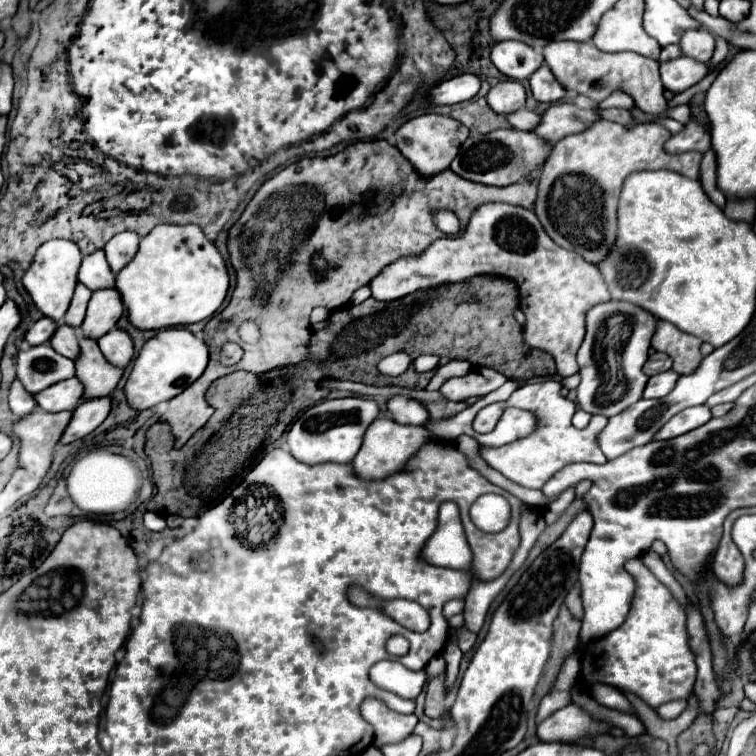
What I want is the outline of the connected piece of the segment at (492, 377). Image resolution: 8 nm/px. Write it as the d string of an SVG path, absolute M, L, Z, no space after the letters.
M473 367L465 377L453 377L441 385L441 395L447 401L463 401L469 397L479 397L495 391L505 383L499 371L489 367Z

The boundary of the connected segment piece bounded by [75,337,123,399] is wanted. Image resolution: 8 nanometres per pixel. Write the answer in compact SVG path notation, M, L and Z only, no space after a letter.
M81 337L79 345L81 345L81 355L75 361L75 367L77 367L75 377L85 385L83 399L103 397L113 393L113 389L117 387L123 375L123 369L105 361L95 339Z

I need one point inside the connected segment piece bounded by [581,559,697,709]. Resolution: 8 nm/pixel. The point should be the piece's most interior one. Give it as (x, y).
(648, 655)

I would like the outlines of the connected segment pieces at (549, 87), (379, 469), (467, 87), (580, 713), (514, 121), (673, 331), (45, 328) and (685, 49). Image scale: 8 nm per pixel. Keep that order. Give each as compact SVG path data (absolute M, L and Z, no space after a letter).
M547 65L539 67L531 79L531 93L537 101L543 101L543 103L555 103L555 101L561 101L565 97L565 89L561 87L561 83L553 77L551 69Z
M379 417L373 421L373 425L367 429L363 445L357 453L357 463L353 461L351 467L355 471L355 475L363 481L379 481L379 479L387 479L399 471L405 471L407 463L411 461L411 457L415 457L415 453L435 441L437 437L427 431L425 427L411 427L411 425L399 425L397 421L391 421L389 417Z
M457 75L449 81L441 81L437 87L431 89L431 101L433 105L453 105L473 99L479 93L481 77L479 75Z
M573 703L555 711L537 727L537 735L541 741L561 741L561 743L573 743L583 735L587 737L593 733L607 733L607 731L609 725L593 721L581 707Z
M519 109L519 111L511 113L511 115L507 115L507 121L515 129L529 131L529 129L533 129L539 123L539 115L533 113L533 111L527 111L527 109Z
M659 321L659 327L655 331L651 345L673 359L673 371L679 375L693 373L703 359L699 351L701 339L681 331L679 327L667 321Z
M41 317L41 319L27 331L25 339L27 339L29 345L41 345L41 343L47 343L47 341L53 337L55 329L57 329L57 323L55 323L55 321L51 321L49 317Z
M693 29L693 31L683 33L679 47L681 47L683 55L687 55L695 61L701 61L701 63L709 63L713 57L715 41L707 29Z

